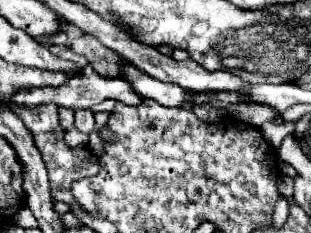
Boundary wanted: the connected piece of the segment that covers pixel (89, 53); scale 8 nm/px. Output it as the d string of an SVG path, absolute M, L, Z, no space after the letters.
M86 34L78 40L72 40L70 46L74 52L82 54L100 76L106 76L106 78L116 76L116 58L120 58L120 56L116 56L106 46L102 46L94 36Z

